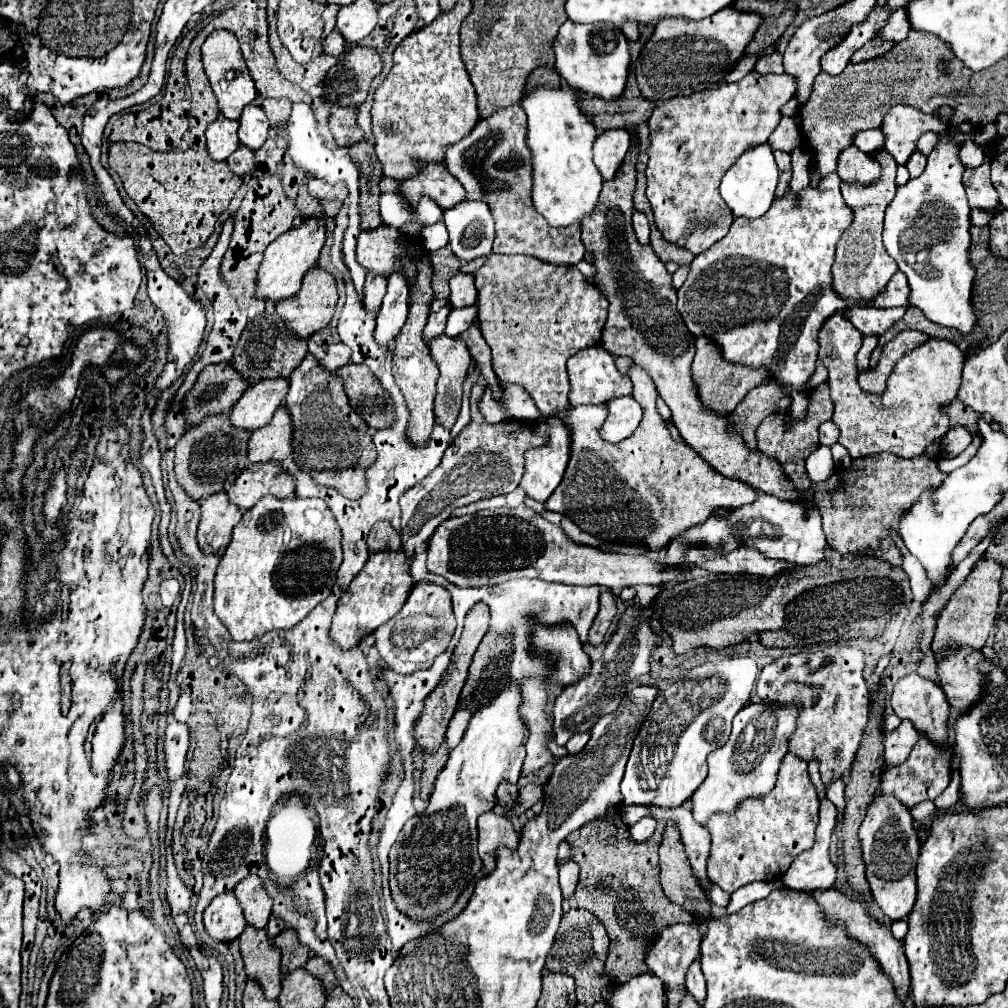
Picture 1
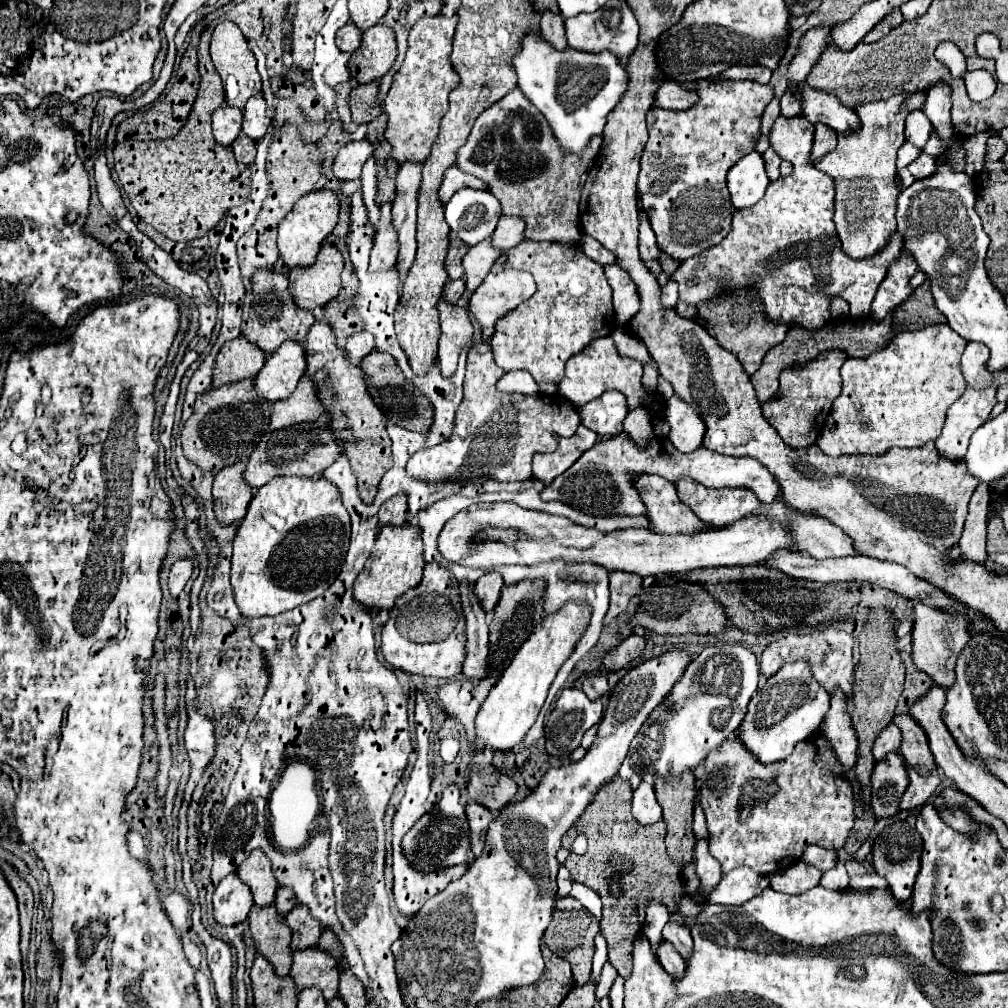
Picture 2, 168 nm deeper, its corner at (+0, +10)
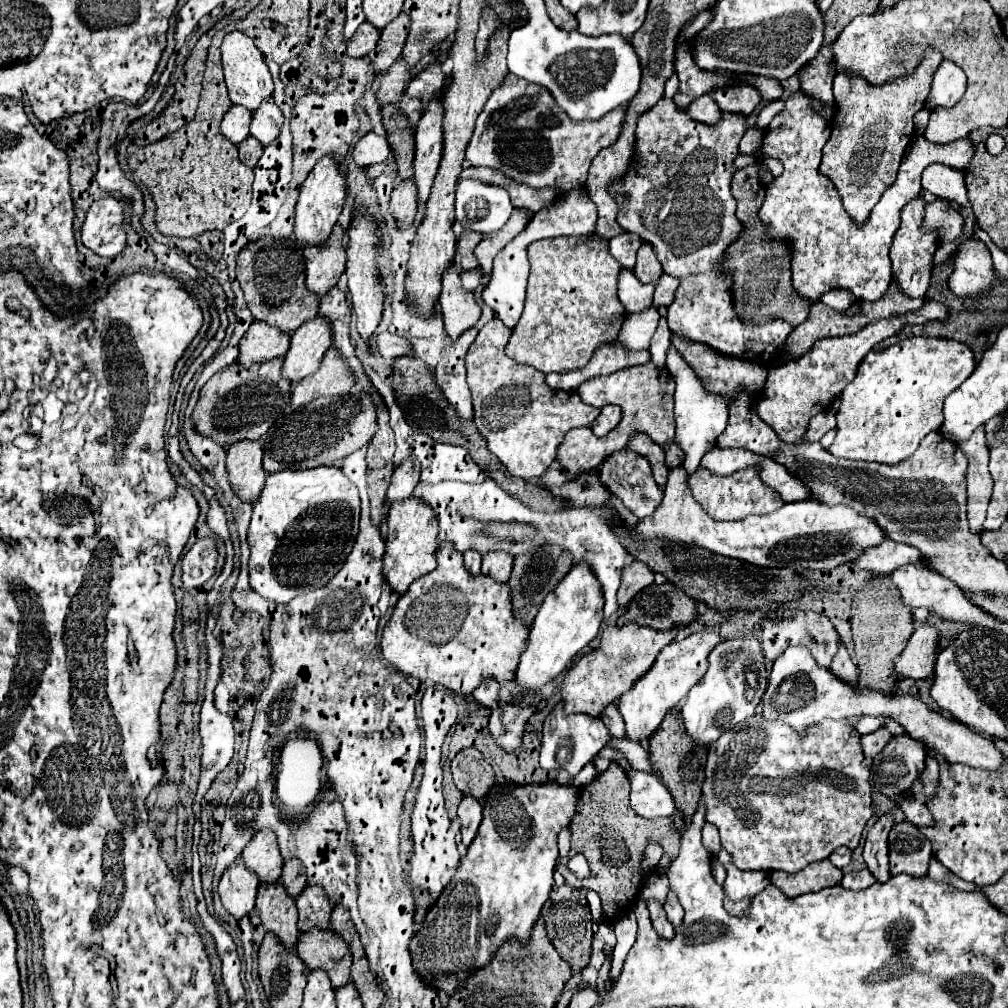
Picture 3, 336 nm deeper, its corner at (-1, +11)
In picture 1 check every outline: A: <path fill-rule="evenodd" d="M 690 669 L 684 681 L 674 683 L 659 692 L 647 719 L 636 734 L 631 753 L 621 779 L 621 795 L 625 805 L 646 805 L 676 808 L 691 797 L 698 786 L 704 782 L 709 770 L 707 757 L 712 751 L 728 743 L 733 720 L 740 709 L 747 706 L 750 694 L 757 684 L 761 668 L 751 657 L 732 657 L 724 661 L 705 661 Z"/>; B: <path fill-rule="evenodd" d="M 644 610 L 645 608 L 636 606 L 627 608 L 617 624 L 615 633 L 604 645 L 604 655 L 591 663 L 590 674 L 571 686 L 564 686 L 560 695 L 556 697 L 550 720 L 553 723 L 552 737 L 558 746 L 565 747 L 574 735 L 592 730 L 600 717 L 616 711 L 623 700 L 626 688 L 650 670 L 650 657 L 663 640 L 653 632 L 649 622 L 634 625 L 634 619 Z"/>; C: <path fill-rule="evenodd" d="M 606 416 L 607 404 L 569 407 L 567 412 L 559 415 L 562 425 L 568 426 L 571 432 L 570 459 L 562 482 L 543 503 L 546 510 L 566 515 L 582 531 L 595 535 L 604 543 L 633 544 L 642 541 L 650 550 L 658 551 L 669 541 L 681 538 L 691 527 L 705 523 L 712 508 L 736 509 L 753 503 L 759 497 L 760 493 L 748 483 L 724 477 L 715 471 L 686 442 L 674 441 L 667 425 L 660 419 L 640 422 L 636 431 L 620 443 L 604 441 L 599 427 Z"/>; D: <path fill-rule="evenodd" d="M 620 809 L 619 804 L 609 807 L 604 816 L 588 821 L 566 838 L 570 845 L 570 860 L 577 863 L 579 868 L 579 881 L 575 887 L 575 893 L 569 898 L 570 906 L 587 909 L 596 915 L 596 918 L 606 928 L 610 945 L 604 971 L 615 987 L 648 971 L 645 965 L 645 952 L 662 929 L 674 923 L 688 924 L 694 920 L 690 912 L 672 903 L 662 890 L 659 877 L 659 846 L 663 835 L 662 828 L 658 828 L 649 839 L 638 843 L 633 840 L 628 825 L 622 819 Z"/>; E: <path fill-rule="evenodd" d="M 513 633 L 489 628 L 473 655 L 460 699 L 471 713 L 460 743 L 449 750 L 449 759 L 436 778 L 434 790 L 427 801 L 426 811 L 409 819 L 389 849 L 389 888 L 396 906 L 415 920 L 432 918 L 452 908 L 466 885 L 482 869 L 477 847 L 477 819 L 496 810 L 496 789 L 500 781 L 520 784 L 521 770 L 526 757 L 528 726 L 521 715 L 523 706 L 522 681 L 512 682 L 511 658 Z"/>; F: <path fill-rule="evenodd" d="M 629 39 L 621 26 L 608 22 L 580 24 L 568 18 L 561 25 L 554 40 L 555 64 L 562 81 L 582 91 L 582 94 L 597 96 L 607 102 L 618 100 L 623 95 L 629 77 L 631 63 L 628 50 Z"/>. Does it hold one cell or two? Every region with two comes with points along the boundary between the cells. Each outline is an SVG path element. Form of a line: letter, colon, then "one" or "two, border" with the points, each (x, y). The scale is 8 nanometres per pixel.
A: one
B: one
C: one
D: one
E: two, border (511, 681), (488, 704), (471, 714)
F: one

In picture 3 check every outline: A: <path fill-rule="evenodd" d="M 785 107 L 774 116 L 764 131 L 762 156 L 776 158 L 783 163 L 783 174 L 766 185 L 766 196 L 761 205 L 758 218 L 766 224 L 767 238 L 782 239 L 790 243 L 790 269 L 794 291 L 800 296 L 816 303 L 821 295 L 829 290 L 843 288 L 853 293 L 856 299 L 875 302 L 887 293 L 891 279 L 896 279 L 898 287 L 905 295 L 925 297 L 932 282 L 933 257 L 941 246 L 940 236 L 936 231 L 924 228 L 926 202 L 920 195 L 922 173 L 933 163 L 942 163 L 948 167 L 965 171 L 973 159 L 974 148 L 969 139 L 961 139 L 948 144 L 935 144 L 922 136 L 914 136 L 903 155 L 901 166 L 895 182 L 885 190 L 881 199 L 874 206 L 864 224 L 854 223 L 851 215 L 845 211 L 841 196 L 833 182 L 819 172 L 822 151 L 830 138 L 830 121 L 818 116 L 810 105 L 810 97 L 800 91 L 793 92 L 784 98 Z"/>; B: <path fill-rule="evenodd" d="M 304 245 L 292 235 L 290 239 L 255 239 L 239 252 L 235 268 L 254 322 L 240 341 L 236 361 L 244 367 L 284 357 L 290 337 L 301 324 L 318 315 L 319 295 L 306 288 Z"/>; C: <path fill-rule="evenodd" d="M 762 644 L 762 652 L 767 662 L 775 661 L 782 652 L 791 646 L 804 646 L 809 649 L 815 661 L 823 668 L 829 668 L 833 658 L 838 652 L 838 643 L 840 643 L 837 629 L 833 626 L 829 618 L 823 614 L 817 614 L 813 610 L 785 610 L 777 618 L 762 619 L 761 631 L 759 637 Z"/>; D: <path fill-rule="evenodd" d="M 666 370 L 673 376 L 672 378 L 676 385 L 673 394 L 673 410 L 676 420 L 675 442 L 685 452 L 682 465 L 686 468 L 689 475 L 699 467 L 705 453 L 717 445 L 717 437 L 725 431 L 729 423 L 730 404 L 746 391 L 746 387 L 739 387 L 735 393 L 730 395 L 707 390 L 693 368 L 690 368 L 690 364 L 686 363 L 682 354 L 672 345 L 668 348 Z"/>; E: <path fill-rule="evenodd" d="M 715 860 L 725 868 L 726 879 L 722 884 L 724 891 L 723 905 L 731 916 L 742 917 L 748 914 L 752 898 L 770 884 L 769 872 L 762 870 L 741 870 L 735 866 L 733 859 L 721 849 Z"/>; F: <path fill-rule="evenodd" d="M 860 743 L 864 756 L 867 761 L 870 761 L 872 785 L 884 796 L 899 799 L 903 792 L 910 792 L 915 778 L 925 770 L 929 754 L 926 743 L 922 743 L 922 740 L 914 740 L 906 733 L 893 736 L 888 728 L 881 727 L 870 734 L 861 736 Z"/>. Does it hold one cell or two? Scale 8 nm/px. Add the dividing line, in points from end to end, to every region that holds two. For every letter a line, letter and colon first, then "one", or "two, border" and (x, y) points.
A: two, border (919, 196), (910, 200), (900, 212), (900, 223), (892, 237), (889, 249), (893, 277)
B: two, border (254, 319), (264, 320), (283, 331), (291, 333)
C: one
D: one
E: two, border (724, 897), (729, 896), (734, 900), (751, 899)
F: two, border (892, 735), (880, 752), (869, 760)

